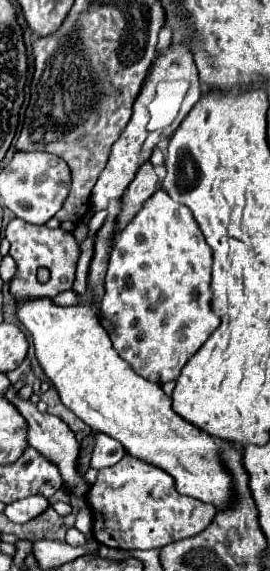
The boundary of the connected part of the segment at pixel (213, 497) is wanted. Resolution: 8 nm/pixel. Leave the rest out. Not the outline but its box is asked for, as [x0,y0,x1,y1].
[16,298,232,506]

